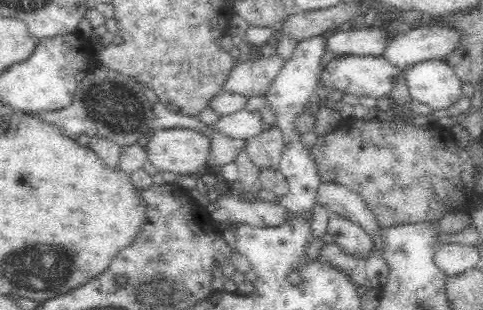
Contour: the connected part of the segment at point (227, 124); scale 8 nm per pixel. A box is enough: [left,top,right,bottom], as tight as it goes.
[208,109,264,140]

